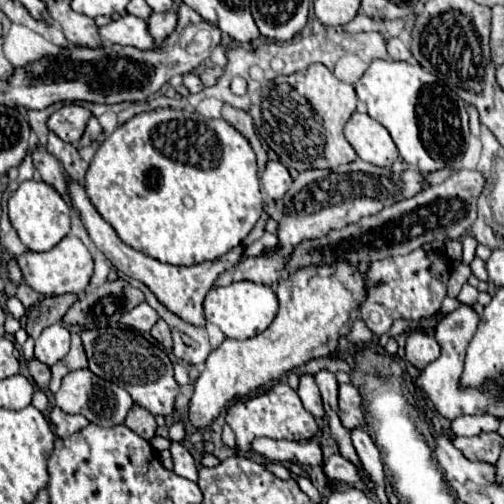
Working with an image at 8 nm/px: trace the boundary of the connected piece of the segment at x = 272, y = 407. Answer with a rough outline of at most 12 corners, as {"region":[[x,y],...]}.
{"region":[[295,389],[269,391],[227,409],[237,449],[255,437],[309,441],[315,417]]}

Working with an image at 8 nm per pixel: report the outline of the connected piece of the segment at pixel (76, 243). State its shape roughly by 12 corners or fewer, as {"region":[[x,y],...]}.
{"region":[[67,235],[51,251],[17,259],[41,295],[83,293],[93,257]]}

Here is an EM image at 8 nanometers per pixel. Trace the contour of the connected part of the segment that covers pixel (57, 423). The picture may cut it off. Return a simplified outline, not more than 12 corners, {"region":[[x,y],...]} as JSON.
{"region":[[53,407],[49,419],[57,437],[83,429],[89,423],[83,415],[63,413]]}

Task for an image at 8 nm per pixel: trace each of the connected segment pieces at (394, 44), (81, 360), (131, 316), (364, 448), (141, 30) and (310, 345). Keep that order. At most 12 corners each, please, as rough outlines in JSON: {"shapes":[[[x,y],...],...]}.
{"shapes":[[[399,37],[387,41],[387,53],[391,59],[409,61],[409,49]],[[71,333],[71,351],[51,367],[51,393],[61,379],[87,367],[79,333]],[[147,303],[121,315],[121,323],[149,331],[159,315]],[[353,429],[357,455],[377,489],[385,475],[377,445],[365,429]],[[133,15],[99,27],[105,41],[153,49],[147,23]],[[353,263],[279,283],[277,319],[225,339],[195,381],[209,427],[235,397],[337,349],[365,303]]]}

